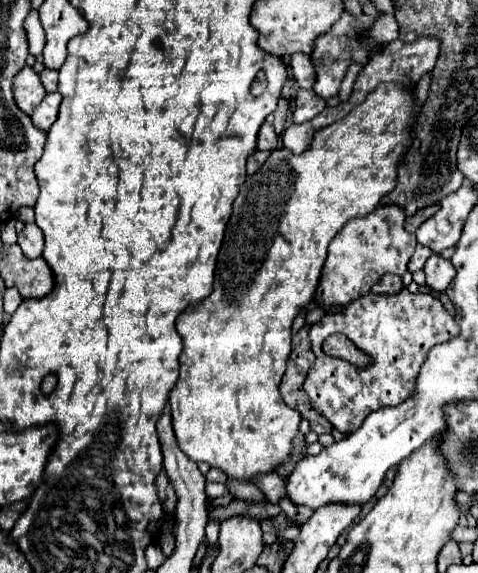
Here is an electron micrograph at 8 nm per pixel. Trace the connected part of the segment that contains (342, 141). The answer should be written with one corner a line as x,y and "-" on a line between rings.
378,83
378,87
364,99
364,103
360,103
360,107
354,107
344,119
316,131
310,147
300,153
294,155
290,149
286,147
278,147
274,151
270,151
270,157
264,161
264,165
254,173
248,175
246,181
240,185
240,193
234,201
234,211
232,217
228,221
226,227
226,235
224,235
224,243
218,255
218,265
216,265
216,281
214,281
214,291
202,299
200,303
194,303
192,307
188,307
188,311
184,311
178,321
176,321
176,329
182,337
184,349
178,357
180,361
180,377
176,381
176,387
170,393
170,411
172,411
172,427
178,439
180,449
194,461
206,461
210,463
210,467
218,467
222,469
230,479
238,479
238,481
250,481
252,475
256,473
266,473
266,471
274,471
280,465
288,463
290,451
292,451
292,439
298,433
298,425
300,425
300,413
290,409
280,393
278,393
278,385
280,379
286,371
286,361
290,355
290,337
292,337
292,321
296,319
296,315
310,305
314,291
318,287
320,281
320,273
322,273
322,265
326,259
326,249
328,243
336,237
336,233
350,221
356,217
366,217
368,213
372,213
378,205
380,199
384,195
388,195
394,187
396,187
396,179
398,179
398,167
404,159
404,155
408,153
410,145
412,145
412,127
416,123
416,113
414,113
414,85
404,85
404,83

